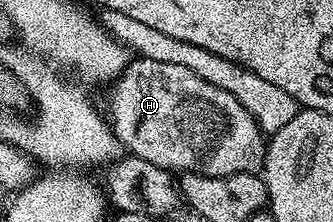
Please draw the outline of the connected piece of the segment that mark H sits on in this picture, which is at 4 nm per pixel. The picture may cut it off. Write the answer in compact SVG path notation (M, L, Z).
M137 56L116 78L112 89L110 124L123 148L133 157L146 159L176 175L197 173L211 177L225 177L235 173L255 173L264 168L266 135L258 127L254 115L222 87L206 83L194 71L178 67L175 63L158 63L158 59Z

